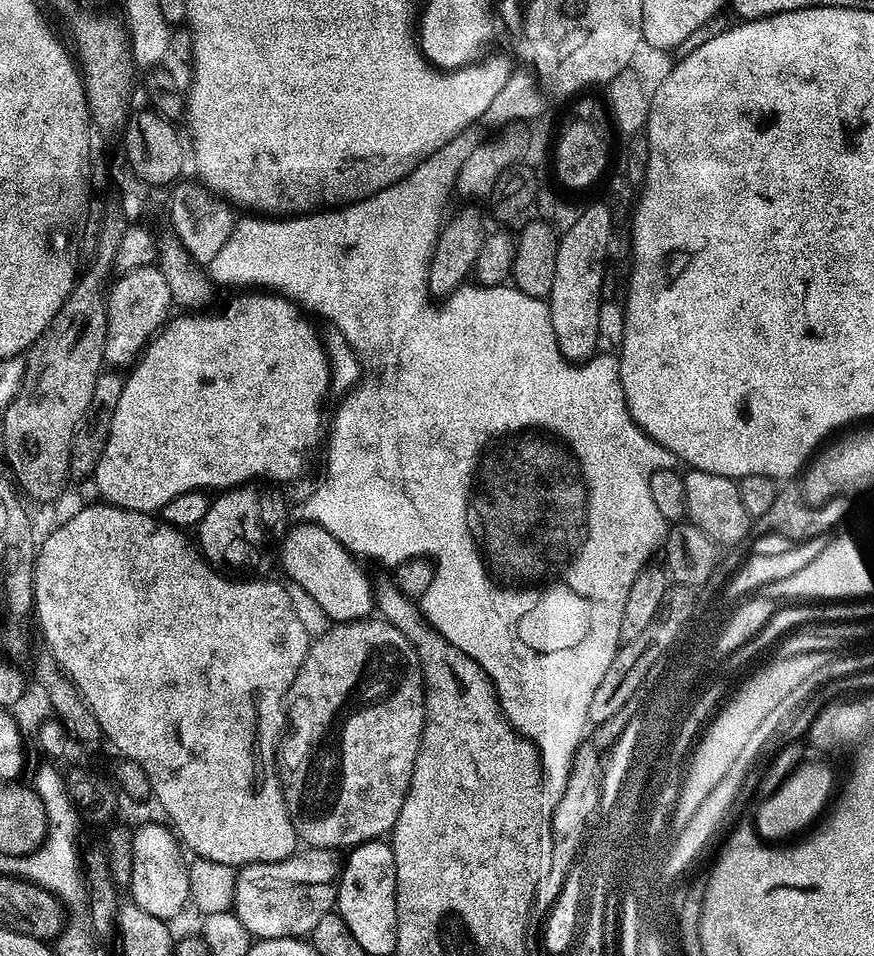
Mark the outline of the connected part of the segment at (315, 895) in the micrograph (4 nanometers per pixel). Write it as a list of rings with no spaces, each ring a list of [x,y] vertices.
[[[250,864],[243,865],[236,872],[236,889],[233,894],[232,908],[236,917],[246,926],[246,930],[254,938],[273,940],[274,938],[307,937],[318,926],[322,914],[333,911],[336,903],[336,890],[342,870],[334,870],[334,874],[320,882],[302,882],[302,880],[282,880],[264,876],[260,870],[260,882],[250,878]]]

